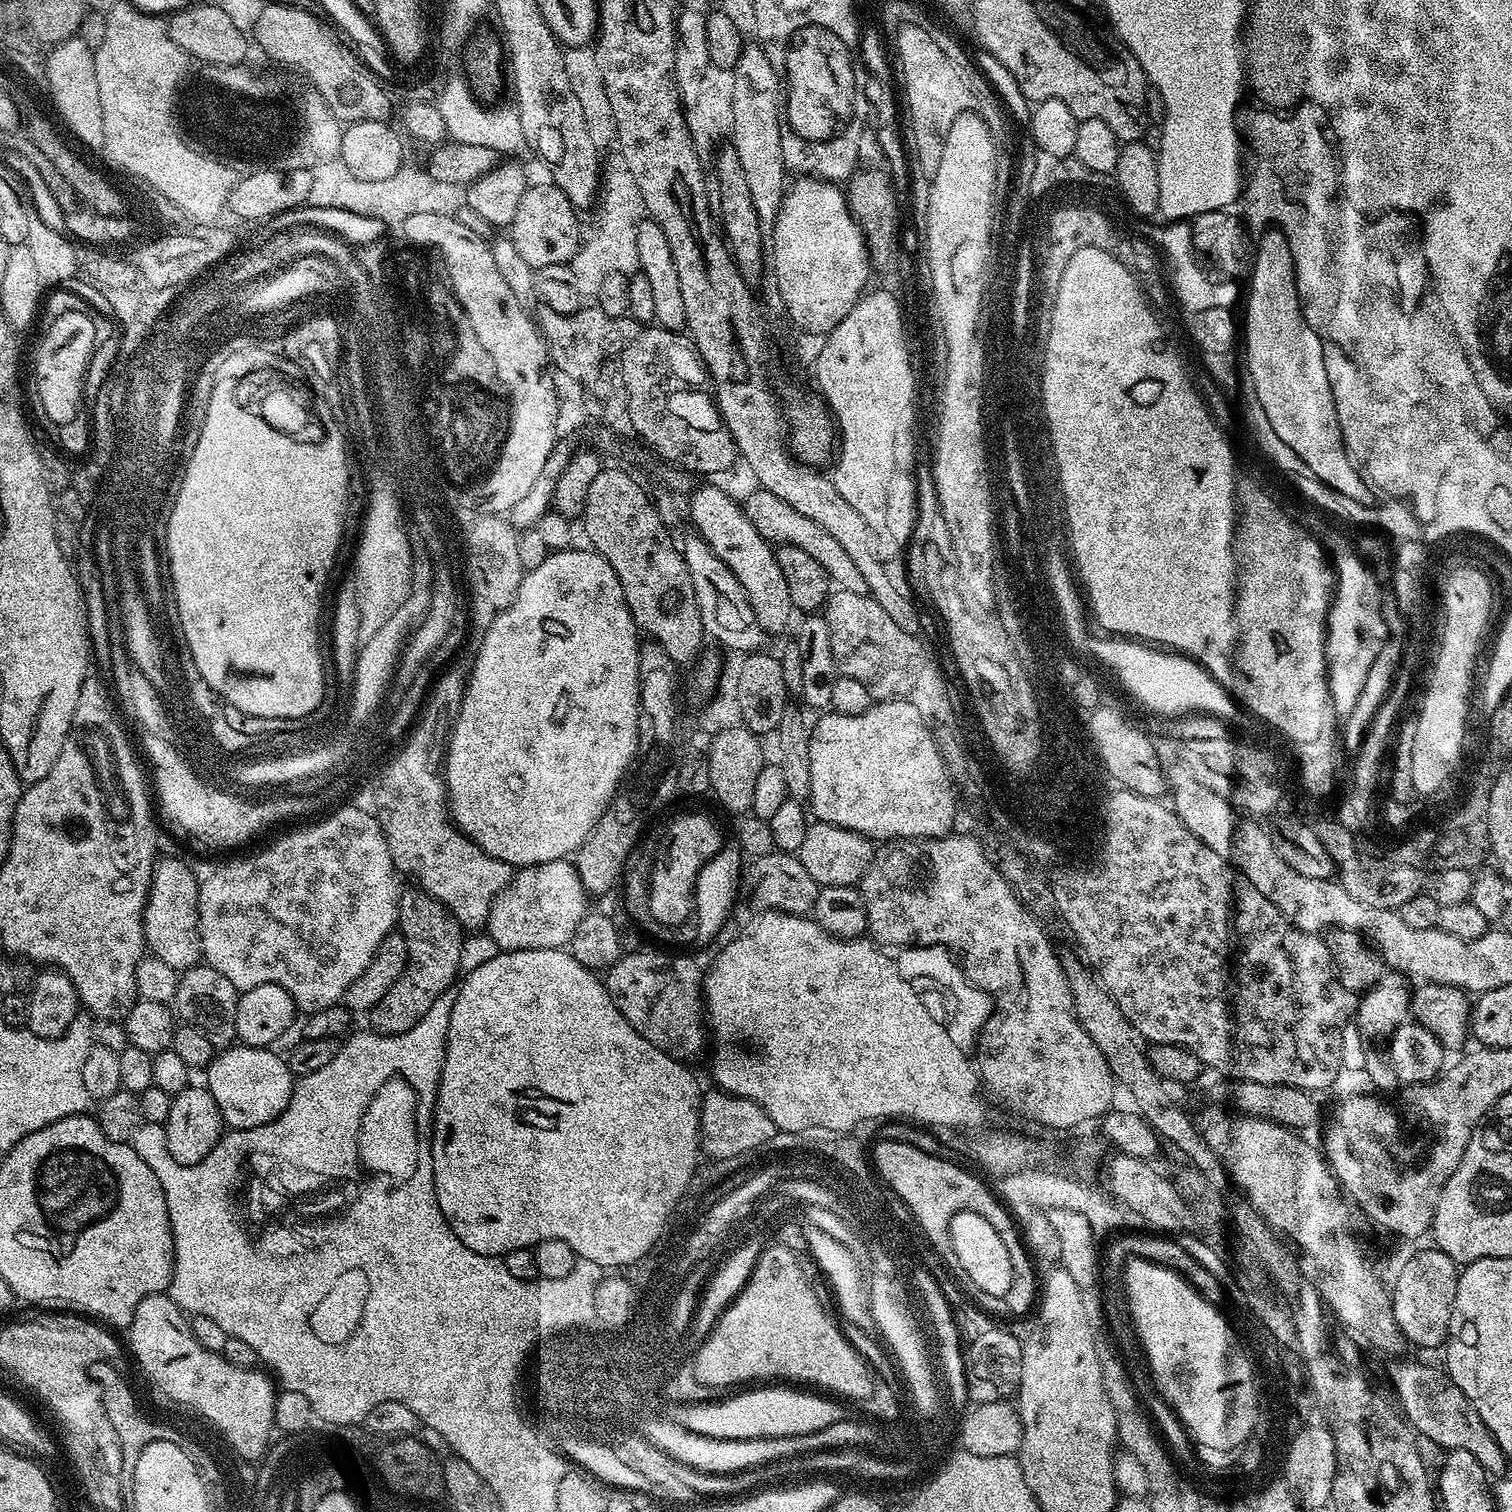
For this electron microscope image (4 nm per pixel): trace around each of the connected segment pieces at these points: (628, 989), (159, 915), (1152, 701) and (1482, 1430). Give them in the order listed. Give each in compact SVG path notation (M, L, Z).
M632 952L607 969L606 987L614 1006L622 1010L626 1022L634 1026L646 1042L650 1042L667 1056L674 1056L681 1062L688 1062L706 1048L706 1009L702 999L702 968L688 956L667 956L664 952Z
M168 856L155 865L152 873L152 884L148 888L148 901L144 903L144 942L151 955L162 958L166 966L174 966L174 970L183 974L188 968L201 963L200 951L200 886L192 868L184 860L176 856Z
M1108 638L1106 643L1096 644L1096 652L1104 652L1104 656L1112 660L1108 668L1124 683L1125 690L1157 717L1203 714L1215 716L1223 722L1231 722L1230 720L1238 719L1240 712L1242 713L1241 705L1234 699L1233 693L1223 688L1208 673L1208 669L1201 668L1195 660L1183 654L1157 650L1143 643L1137 648L1124 648L1124 638Z
M1392 1358L1388 1364L1388 1380L1400 1399L1399 1411L1404 1420L1421 1437L1433 1440L1443 1450L1451 1450L1458 1446L1458 1450L1466 1450L1474 1454L1474 1458L1482 1456L1482 1450L1478 1448L1478 1442L1495 1442L1486 1440L1486 1429L1482 1418L1474 1410L1474 1406L1458 1390L1458 1386L1449 1378L1443 1367L1435 1368L1432 1364L1419 1364L1416 1360L1400 1360L1404 1358Z

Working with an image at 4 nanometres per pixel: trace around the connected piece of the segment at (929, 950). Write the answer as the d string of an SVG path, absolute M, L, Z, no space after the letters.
M942 944L909 945L901 947L895 955L896 969L899 976L909 982L916 980L930 980L932 984L938 985L941 989L953 992L956 996L956 1024L950 1026L950 1036L956 1042L958 1050L963 1053L973 1053L974 1041L978 1036L978 1029L984 1028L990 1018L994 1007L994 1001L986 990L977 988L975 983L963 972L959 961L953 956L947 947Z

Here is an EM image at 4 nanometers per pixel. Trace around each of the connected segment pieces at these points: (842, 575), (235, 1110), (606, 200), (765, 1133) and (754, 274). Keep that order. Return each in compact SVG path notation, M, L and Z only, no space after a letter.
M761 488L754 490L749 494L746 502L744 501L742 507L747 517L750 518L750 522L755 525L765 541L776 546L781 544L796 545L800 550L806 551L806 554L810 554L810 558L818 561L818 564L826 570L829 581L839 589L854 592L854 594L869 593L866 580L859 573L858 566L851 561L850 554L839 545L836 538L831 537L826 530L822 529L822 526L818 526L806 515L794 510L789 503L782 501L776 494L771 494Z
M229 1046L217 1051L208 1063L206 1087L214 1102L218 1102L218 1110L229 1129L266 1126L266 1122L274 1122L274 1118L286 1110L292 1097L294 1077L287 1059L272 1051L276 1050Z
M615 162L605 169L602 176L602 191L598 196L600 208L600 225L596 228L596 237L592 240L592 248L581 247L574 267L577 276L587 278L595 272L605 274L612 271L631 273L637 267L638 246L636 245L636 226L645 219L642 190L638 190L638 182L630 174L623 163Z
M719 1090L705 1091L700 1102L700 1150L712 1160L732 1160L775 1141L776 1123L753 1100Z
M721 143L714 152L714 161L716 160L714 185L721 195L721 212L718 215L718 224L726 237L727 247L732 253L732 261L736 263L736 268L742 274L742 278L748 285L756 286L764 268L766 272L766 247L763 236L759 233L758 214L755 213L749 183L746 182L746 172L742 168L738 150L735 149L733 143L724 143Z

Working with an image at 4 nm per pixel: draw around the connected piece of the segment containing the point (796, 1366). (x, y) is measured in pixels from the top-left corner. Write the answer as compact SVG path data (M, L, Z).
M781 1242L778 1246L766 1249L756 1264L749 1292L745 1292L740 1304L724 1312L707 1339L695 1349L694 1371L698 1378L722 1382L749 1377L760 1381L786 1374L800 1378L802 1382L825 1385L830 1394L844 1396L840 1398L847 1398L849 1401L853 1401L856 1396L864 1396L864 1371L870 1368L867 1360L853 1351L851 1342L844 1337L841 1325L828 1320L827 1310L820 1306L818 1297L812 1296L812 1288L804 1277L804 1268L795 1254L787 1248L787 1243Z

